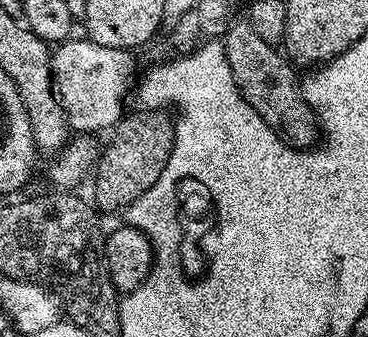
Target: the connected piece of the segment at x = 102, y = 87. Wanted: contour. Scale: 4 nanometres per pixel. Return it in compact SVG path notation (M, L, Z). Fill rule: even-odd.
M68 39L51 54L51 75L59 103L63 107L63 116L76 134L95 135L98 129L110 130L119 124L124 116L123 100L127 97L127 88L131 85L131 76L135 73L135 57L130 48L102 45L90 39L75 41Z

